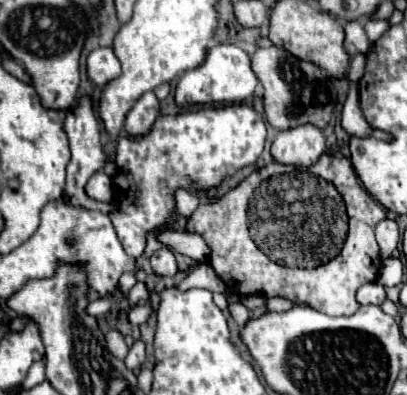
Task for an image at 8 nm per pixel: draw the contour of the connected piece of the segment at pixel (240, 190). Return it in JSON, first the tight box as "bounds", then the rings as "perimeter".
{"bounds":[186,153,386,315],"perimeter":[[[324,153],[314,165],[306,170],[323,179],[328,179],[344,199],[348,215],[348,233],[340,255],[336,259],[332,259],[332,263],[319,265],[312,269],[291,268],[272,263],[256,247],[256,243],[252,243],[252,239],[248,235],[246,209],[248,209],[248,199],[252,197],[252,191],[264,179],[268,179],[268,175],[280,175],[288,169],[295,169],[295,166],[282,165],[274,161],[259,171],[250,173],[236,189],[226,193],[216,203],[198,205],[194,215],[188,219],[186,229],[188,229],[188,233],[198,233],[204,237],[204,241],[212,249],[210,265],[220,275],[220,279],[228,285],[228,291],[232,291],[240,297],[248,297],[254,293],[266,295],[266,297],[284,297],[294,303],[310,305],[312,309],[326,313],[326,315],[352,315],[360,307],[354,299],[356,289],[364,283],[376,281],[380,265],[382,265],[382,259],[378,253],[378,243],[374,239],[374,227],[378,225],[378,221],[382,221],[386,217],[382,203],[376,201],[364,189],[352,163],[346,157],[332,157],[332,155]]]}

